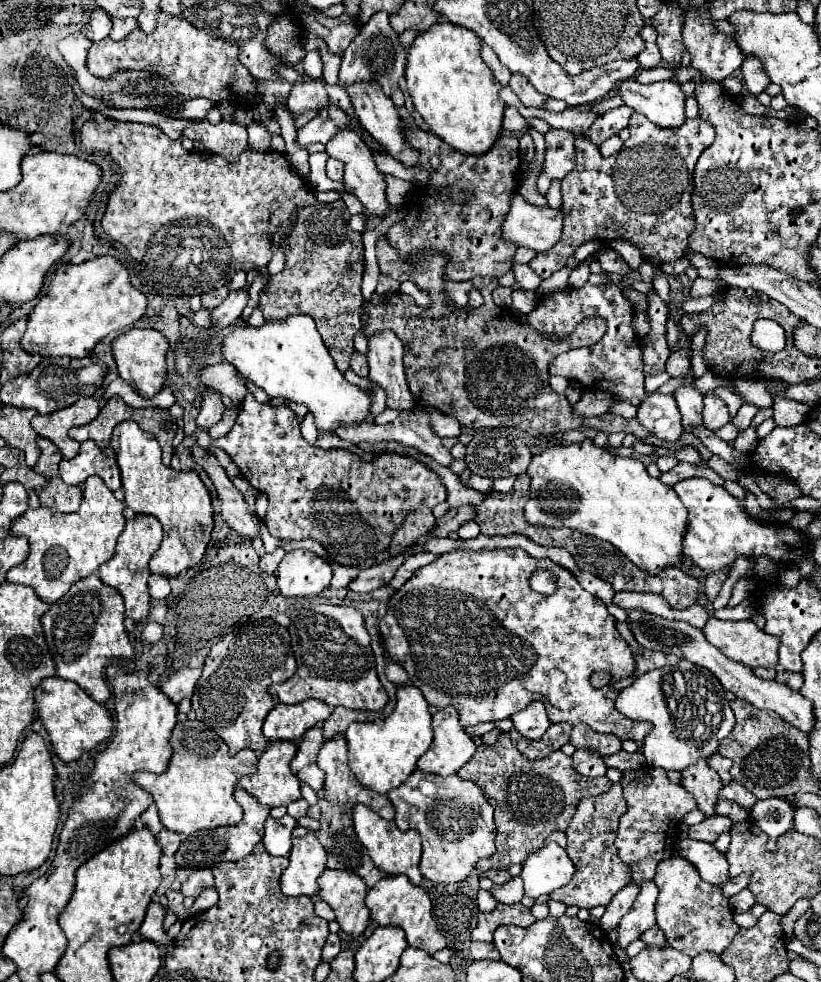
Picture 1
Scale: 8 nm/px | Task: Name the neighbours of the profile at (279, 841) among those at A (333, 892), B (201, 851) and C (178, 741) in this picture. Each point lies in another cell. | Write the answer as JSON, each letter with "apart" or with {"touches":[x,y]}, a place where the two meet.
{"A":"apart","B":{"touches":[264,828]},"C":"apart"}

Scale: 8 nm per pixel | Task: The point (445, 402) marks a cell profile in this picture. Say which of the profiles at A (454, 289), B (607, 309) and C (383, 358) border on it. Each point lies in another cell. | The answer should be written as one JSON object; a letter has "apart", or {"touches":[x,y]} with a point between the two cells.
{"A":{"touches":[450,298]},"B":{"touches":[602,336]},"C":{"touches":[402,359]}}

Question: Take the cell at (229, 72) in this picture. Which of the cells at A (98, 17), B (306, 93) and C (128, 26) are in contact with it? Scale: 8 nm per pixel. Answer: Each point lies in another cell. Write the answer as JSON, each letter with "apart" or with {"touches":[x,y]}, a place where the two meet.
{"A":{"touches":[100,40]},"B":{"touches":[293,87]},"C":{"touches":[123,37]}}

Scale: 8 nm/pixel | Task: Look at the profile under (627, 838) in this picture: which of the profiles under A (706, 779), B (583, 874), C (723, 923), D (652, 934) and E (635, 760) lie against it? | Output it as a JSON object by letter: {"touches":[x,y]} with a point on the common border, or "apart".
{"A":{"touches":[690,793]},"B":{"touches":[616,834]},"C":{"touches":[660,862]},"D":"apart","E":{"touches":[634,769]}}

